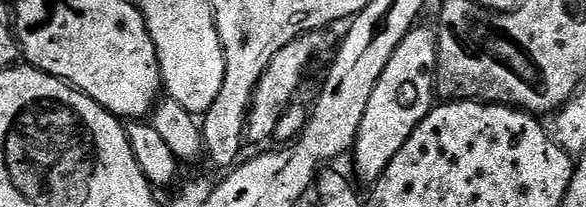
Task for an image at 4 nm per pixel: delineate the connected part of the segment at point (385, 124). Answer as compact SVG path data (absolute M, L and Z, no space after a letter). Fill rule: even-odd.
M417 25L408 31L406 37L402 37L398 49L394 49L394 57L390 57L386 69L382 69L382 77L378 77L374 93L370 93L370 102L366 104L356 145L350 152L350 159L356 162L355 178L360 178L365 185L379 181L386 165L390 165L390 161L398 157L398 149L406 145L416 126L428 116L434 106L438 70L437 38L437 32L433 28L431 31L423 25Z

